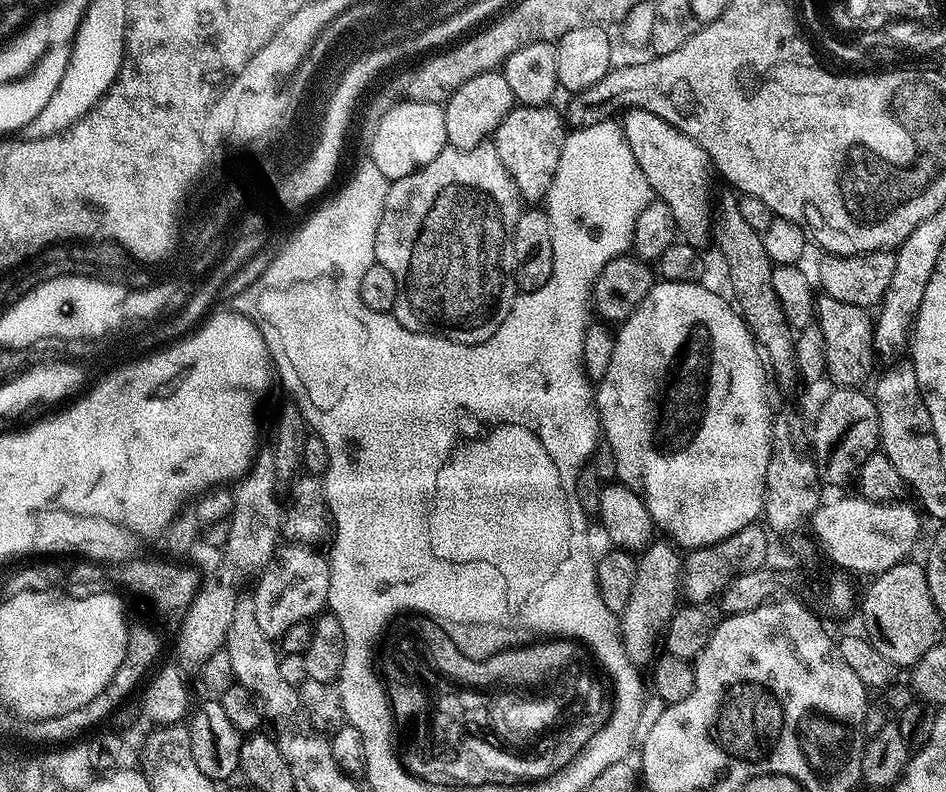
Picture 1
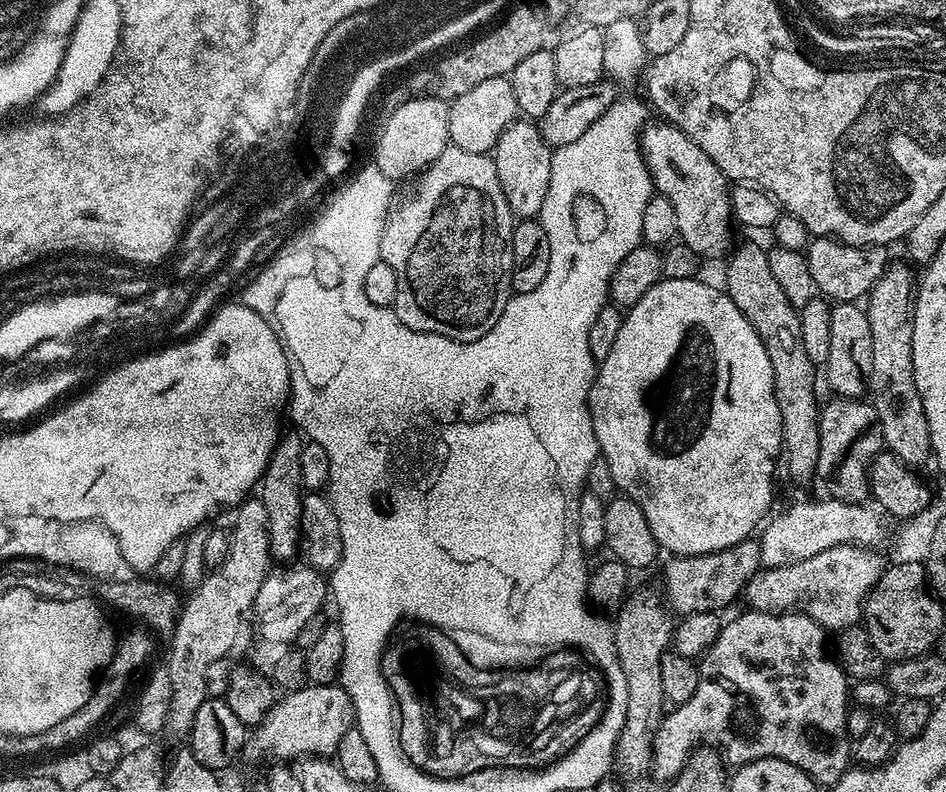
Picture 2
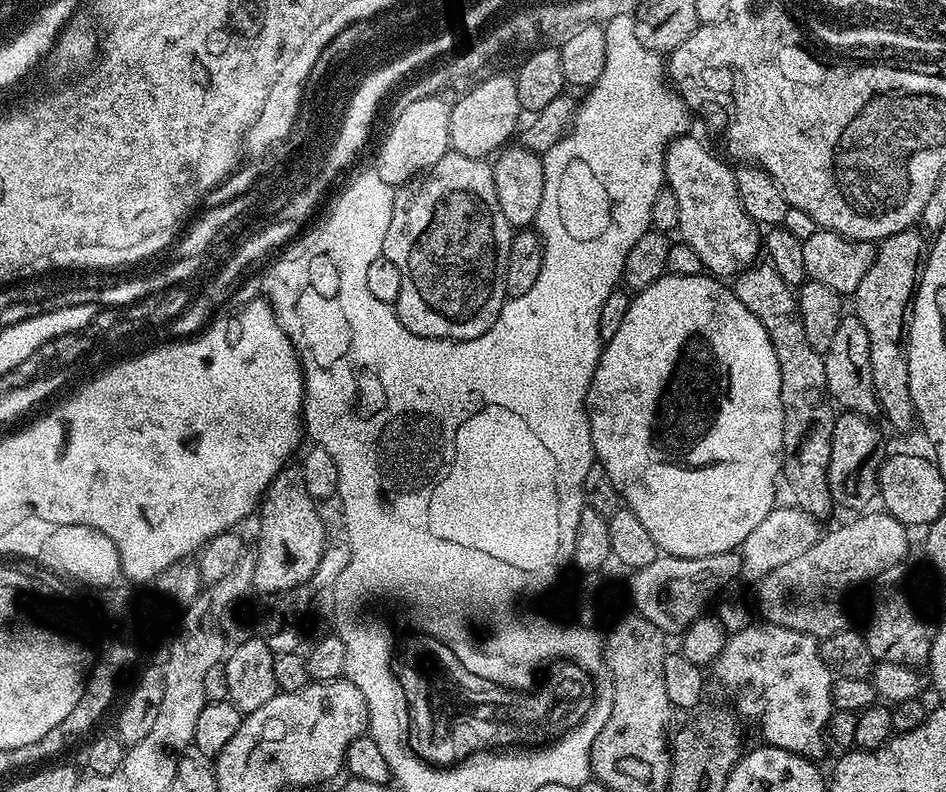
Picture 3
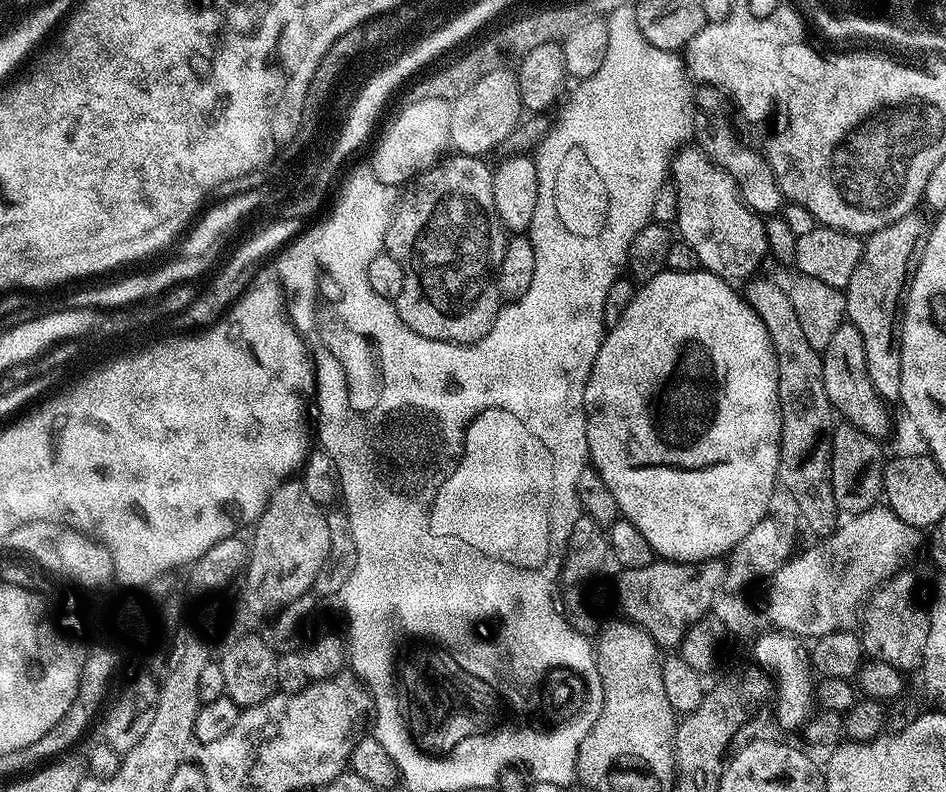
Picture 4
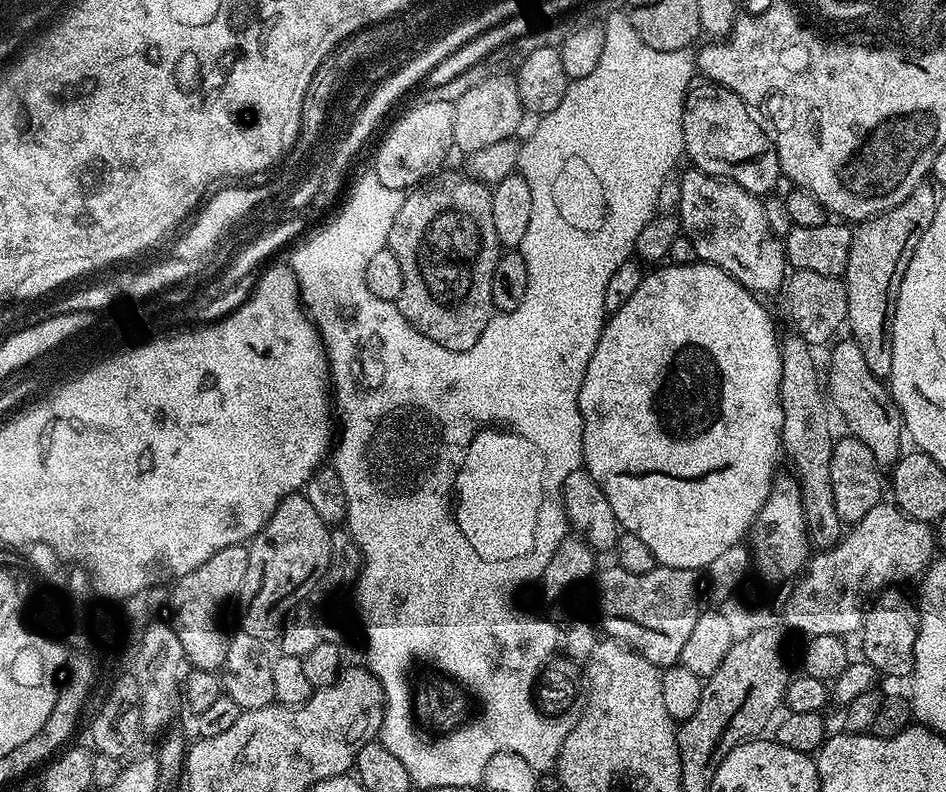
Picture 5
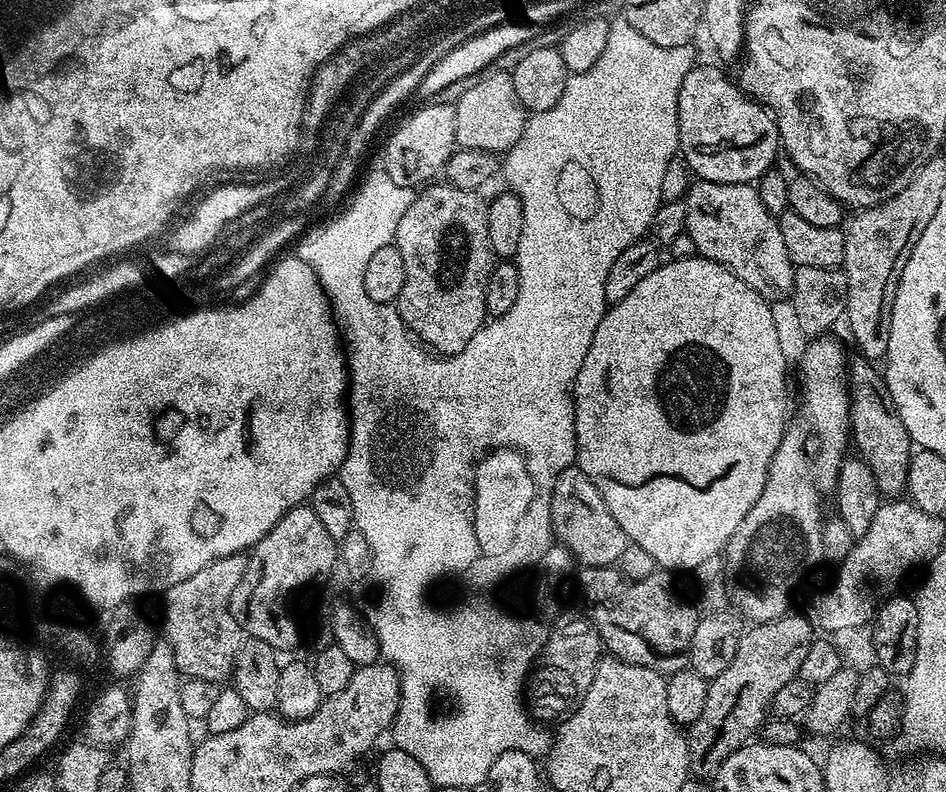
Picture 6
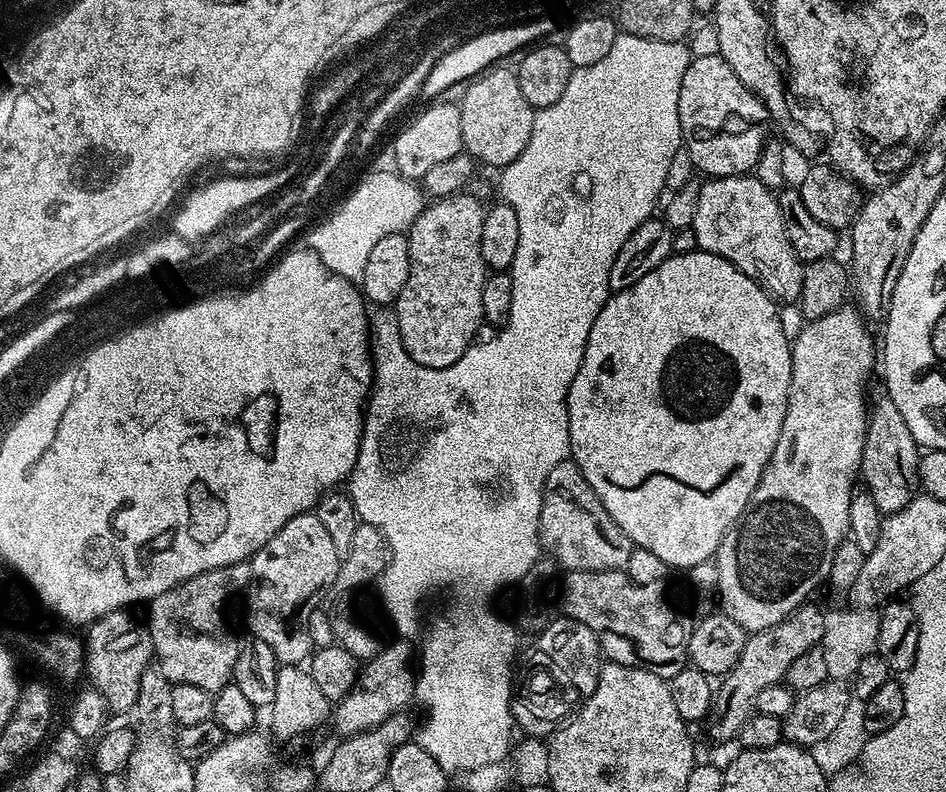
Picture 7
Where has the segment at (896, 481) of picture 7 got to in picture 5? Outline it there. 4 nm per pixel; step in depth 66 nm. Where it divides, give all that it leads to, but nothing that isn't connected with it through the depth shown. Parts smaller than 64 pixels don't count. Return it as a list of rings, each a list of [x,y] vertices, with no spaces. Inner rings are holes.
[[[850,338],[844,340],[837,339],[831,345],[832,353],[828,356],[828,372],[826,368],[826,392],[832,401],[832,405],[840,411],[844,419],[844,427],[854,438],[866,442],[874,454],[877,465],[891,466],[900,459],[902,447],[900,448],[900,439],[905,439],[906,429],[904,426],[904,417],[900,414],[900,408],[896,404],[895,398],[892,397],[889,385],[884,384],[877,373],[866,366],[866,358],[862,358],[862,350]]]

